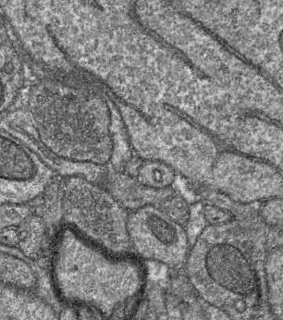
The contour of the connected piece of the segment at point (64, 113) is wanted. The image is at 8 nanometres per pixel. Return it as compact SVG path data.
M45 78L30 90L28 110L33 114L41 141L56 155L96 164L107 164L113 143L106 103L89 89L77 89L55 78Z

